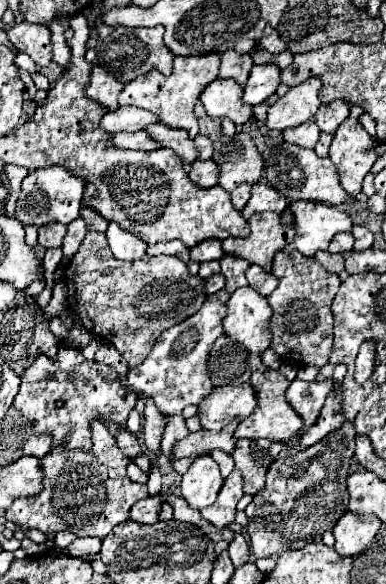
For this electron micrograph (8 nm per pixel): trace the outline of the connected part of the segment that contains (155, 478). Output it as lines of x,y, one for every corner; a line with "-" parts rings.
152,466
152,468
150,468
150,480
148,480
148,484
146,484
150,496
158,496
158,494
160,494
160,478
162,478
162,476
160,476
160,470
158,470
156,466

